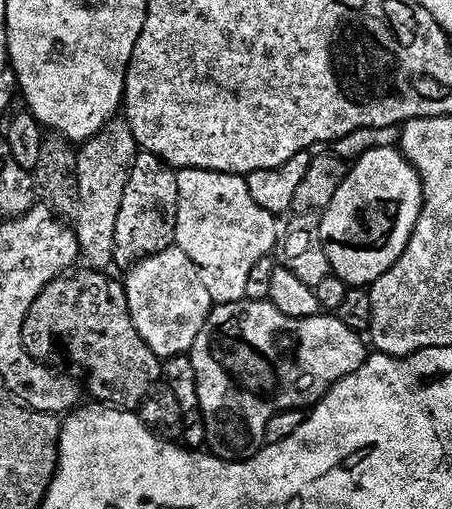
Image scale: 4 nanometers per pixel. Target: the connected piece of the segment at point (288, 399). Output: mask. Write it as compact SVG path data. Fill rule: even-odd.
M235 301L216 305L206 319L190 354L198 375L198 403L204 416L207 452L221 461L248 461L259 455L266 442L266 423L291 409L315 407L346 375L354 375L370 356L365 338L350 331L335 315L294 319L282 315L266 301Z

